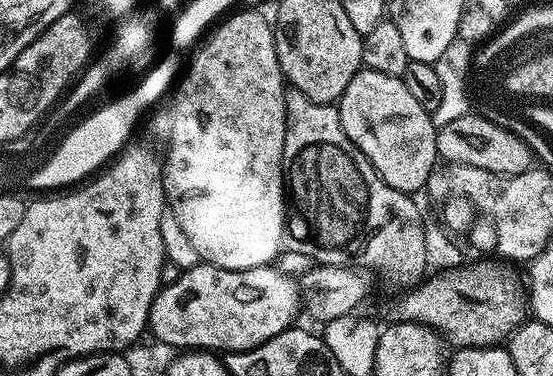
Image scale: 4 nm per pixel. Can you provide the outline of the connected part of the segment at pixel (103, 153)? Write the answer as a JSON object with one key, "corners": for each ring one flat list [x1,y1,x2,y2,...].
{"corners":[[157,66,134,88,133,94,125,94,122,98,99,107,94,114,87,115,73,131,68,131,64,135,65,146,61,147,60,154,57,154,53,162,34,179,37,183,37,192,53,192,58,188,69,188,88,179,94,172,100,171,130,141,129,133,132,132,133,125,140,120,141,113,152,102,159,101,164,96,165,89,167,94,170,89,168,86,168,72,163,67]]}

